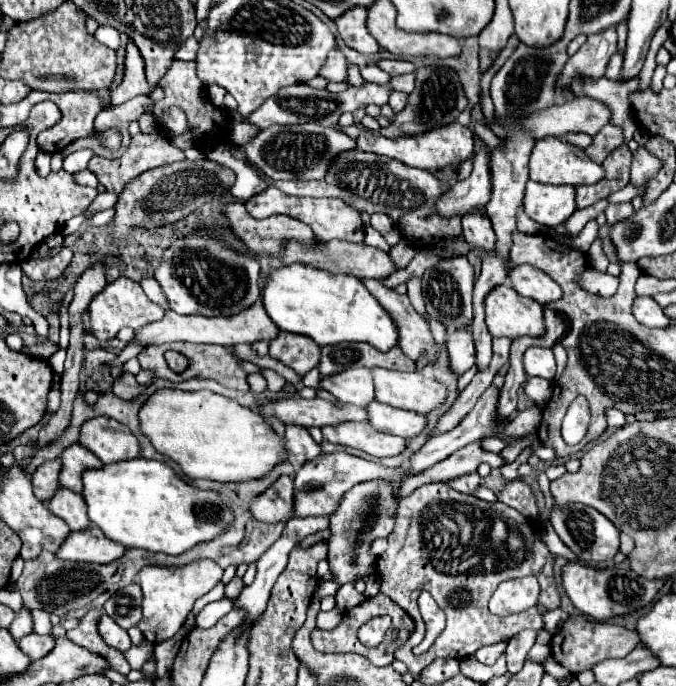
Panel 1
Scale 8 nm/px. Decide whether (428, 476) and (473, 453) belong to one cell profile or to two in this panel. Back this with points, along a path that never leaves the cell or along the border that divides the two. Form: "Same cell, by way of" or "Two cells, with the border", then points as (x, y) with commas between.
Same cell, by way of (437, 473)

